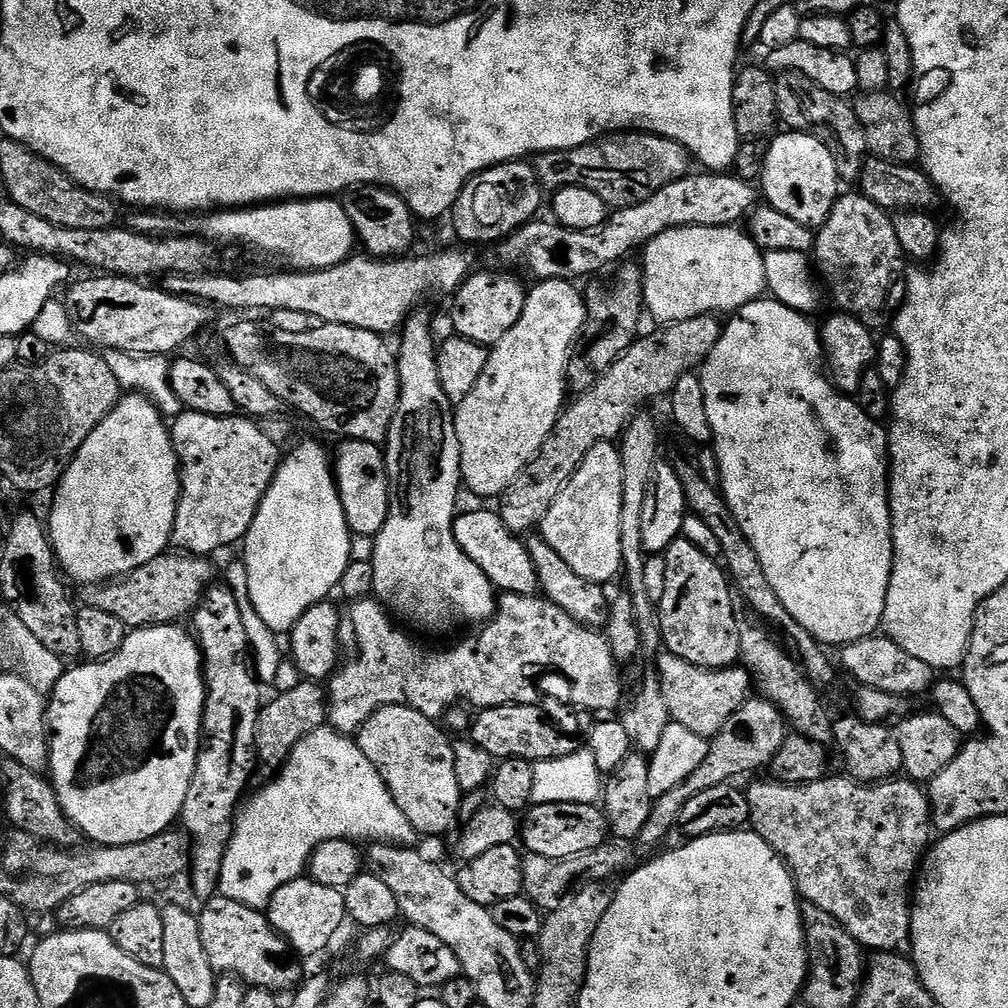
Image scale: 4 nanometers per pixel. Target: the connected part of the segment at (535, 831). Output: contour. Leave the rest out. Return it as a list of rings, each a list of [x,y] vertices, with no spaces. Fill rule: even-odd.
[[[550,802],[549,804],[533,803],[527,809],[528,821],[522,824],[522,844],[531,855],[542,858],[574,858],[574,854],[586,854],[598,846],[609,843],[610,829],[603,807],[582,802]]]

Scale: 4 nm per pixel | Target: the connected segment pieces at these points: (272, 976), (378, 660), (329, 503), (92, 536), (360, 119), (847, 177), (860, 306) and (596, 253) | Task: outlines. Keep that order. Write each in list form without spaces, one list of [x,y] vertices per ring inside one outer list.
[[[222,894],[205,899],[203,904],[204,909],[198,912],[202,945],[215,973],[235,974],[244,981],[245,985],[254,988],[266,988],[277,994],[283,994],[287,988],[289,990],[295,989],[301,983],[301,961],[292,951],[288,941],[277,932],[276,927],[268,921],[267,915],[261,909],[251,908],[242,902],[234,902]]]
[[[540,594],[501,595],[495,616],[477,631],[480,632],[477,636],[472,636],[453,648],[444,648],[441,652],[411,640],[388,609],[375,598],[357,600],[351,608],[356,660],[345,659],[326,684],[328,724],[337,732],[359,733],[360,727],[386,704],[410,706],[426,714],[431,720],[439,721],[447,717],[449,711],[461,702],[465,705],[473,704],[473,709],[476,710],[507,704],[540,704],[540,692],[544,696],[553,696],[556,700],[565,700],[576,708],[589,708],[592,712],[612,714],[624,696],[624,680],[620,677],[621,665],[614,658],[607,635],[603,631],[579,624],[577,620],[570,618],[570,614],[566,614],[566,610],[554,606],[554,602],[544,599]]]
[[[301,440],[288,452],[293,451],[289,456],[287,453],[281,459],[276,477],[270,482],[258,506],[258,514],[242,541],[242,561],[248,568],[250,601],[262,621],[277,634],[291,633],[298,618],[302,618],[302,614],[306,614],[310,606],[327,601],[331,597],[328,595],[339,589],[342,574],[354,556],[354,537],[348,530],[340,491],[336,489],[334,464],[330,459],[330,452],[316,440],[304,440],[301,444],[300,442]]]
[[[143,394],[121,395],[120,400],[112,407],[112,413],[106,418],[102,418],[102,422],[98,422],[98,426],[94,426],[94,430],[86,438],[86,442],[82,442],[82,446],[78,450],[78,454],[70,462],[66,474],[56,485],[54,495],[56,497],[52,500],[52,517],[47,517],[46,527],[59,567],[69,581],[71,581],[70,579],[77,580],[77,585],[80,586],[107,582],[125,576],[127,572],[138,570],[138,566],[146,566],[146,562],[165,555],[167,548],[164,547],[169,547],[172,539],[172,527],[174,526],[174,514],[178,510],[180,460],[176,456],[176,451],[172,445],[172,433],[169,425],[166,423],[165,417],[160,415],[156,405]]]
[[[352,40],[352,44],[336,48],[332,56],[324,56],[318,70],[308,72],[308,80],[304,80],[304,96],[308,96],[308,104],[316,108],[316,116],[328,120],[336,132],[352,132],[352,136],[380,136],[380,132],[388,132],[388,128],[396,124],[396,116],[404,112],[404,60],[400,60],[388,44],[380,44],[380,40]]]
[[[797,72],[779,73],[775,81],[779,119],[783,123],[785,120],[788,123],[785,125],[793,132],[805,132],[818,138],[818,142],[830,150],[841,181],[845,185],[855,185],[864,175],[864,162],[870,156],[864,127],[856,116],[855,107],[845,97],[830,94],[830,90],[822,90],[818,82],[812,82]]]
[[[847,194],[841,195],[837,199],[836,204],[832,207],[832,212],[828,216],[828,220],[825,224],[821,224],[818,231],[816,232],[816,247],[814,249],[814,264],[818,269],[819,275],[822,277],[823,283],[826,285],[828,283],[827,291],[830,293],[832,291],[832,296],[836,299],[836,304],[841,313],[858,318],[867,328],[873,330],[879,330],[879,328],[884,328],[893,323],[896,319],[896,313],[900,311],[900,307],[904,305],[904,296],[908,293],[908,273],[910,271],[909,261],[904,255],[902,246],[900,245],[901,233],[896,232],[896,228],[892,225],[893,217],[889,215],[885,209],[877,206],[874,202],[870,202],[870,198],[866,198],[863,194],[855,194],[856,196],[847,196]]]
[[[700,170],[700,173],[689,174],[678,182],[670,182],[670,186],[662,186],[648,200],[632,204],[628,208],[615,209],[602,226],[594,230],[574,230],[563,228],[561,224],[537,218],[531,224],[522,225],[518,231],[512,233],[507,240],[499,245],[500,256],[508,264],[521,264],[530,275],[541,280],[570,280],[579,281],[579,276],[592,276],[611,264],[619,265],[627,261],[631,252],[639,253],[645,244],[649,244],[658,234],[666,234],[666,230],[675,228],[730,228],[747,221],[758,204],[758,188],[756,184],[746,182],[728,172],[709,172]]]

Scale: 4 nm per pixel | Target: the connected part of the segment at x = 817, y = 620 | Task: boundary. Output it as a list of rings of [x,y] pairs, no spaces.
[[[761,298],[736,309],[729,320],[732,321],[723,325],[718,346],[714,346],[698,372],[706,394],[706,414],[710,414],[712,444],[721,470],[719,487],[730,510],[734,510],[740,518],[742,534],[750,538],[750,546],[754,546],[757,552],[758,562],[762,562],[762,570],[766,570],[770,586],[774,586],[782,606],[794,614],[794,622],[798,622],[798,626],[806,626],[806,630],[810,630],[810,634],[814,634],[814,638],[825,646],[843,646],[875,636],[884,619],[886,594],[892,577],[892,511],[888,501],[890,465],[885,425],[870,418],[870,414],[860,409],[853,397],[838,392],[835,384],[825,375],[824,345],[820,342],[817,325],[812,325],[805,313],[795,312],[790,306],[779,304],[774,299]]]

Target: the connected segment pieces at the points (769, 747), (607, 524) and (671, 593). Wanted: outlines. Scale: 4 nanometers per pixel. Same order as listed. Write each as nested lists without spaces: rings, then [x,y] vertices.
[[[750,698],[739,710],[730,716],[730,719],[716,736],[711,737],[702,765],[694,770],[682,786],[676,786],[667,794],[655,797],[650,812],[650,822],[642,830],[638,838],[639,843],[656,844],[668,836],[671,828],[675,829],[680,822],[682,806],[690,802],[694,795],[713,786],[731,783],[736,776],[764,769],[772,762],[774,754],[781,749],[782,742],[789,735],[790,728],[783,713],[770,701],[763,698]]]
[[[601,442],[586,454],[582,466],[578,466],[570,482],[566,482],[562,494],[554,498],[554,506],[550,506],[550,514],[546,514],[538,532],[578,578],[607,585],[608,580],[619,577],[622,572],[621,522],[622,458],[615,443]]]
[[[676,540],[663,552],[666,588],[658,603],[663,647],[699,668],[730,668],[740,659],[734,589],[715,555],[707,556],[692,540]]]

